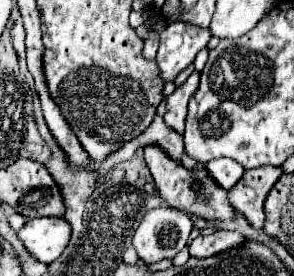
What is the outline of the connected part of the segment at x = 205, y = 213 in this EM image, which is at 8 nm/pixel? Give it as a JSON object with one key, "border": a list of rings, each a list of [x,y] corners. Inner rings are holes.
{"border":[[[146,147],[144,149],[144,159],[148,163],[148,169],[156,181],[156,187],[158,191],[168,197],[164,199],[168,205],[176,207],[176,209],[182,209],[186,213],[192,213],[192,215],[198,215],[198,217],[204,217],[204,219],[220,219],[220,221],[228,221],[234,217],[234,207],[230,205],[228,201],[228,195],[222,187],[218,187],[214,183],[214,179],[210,179],[210,175],[206,175],[206,169],[204,165],[198,165],[194,171],[188,171],[184,169],[182,165],[178,165],[176,161],[168,159],[160,149],[154,149],[154,147]]]}

